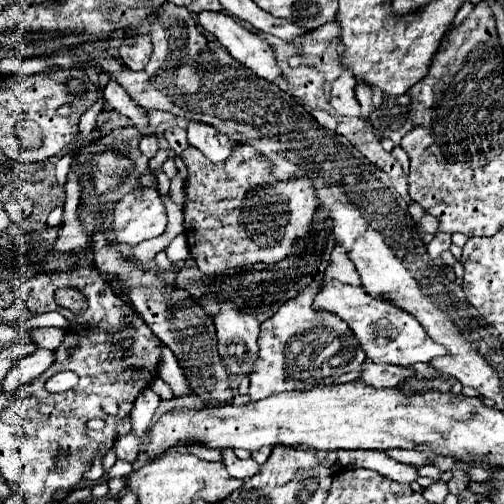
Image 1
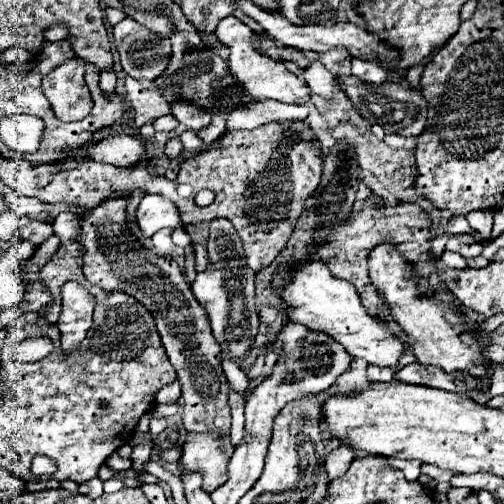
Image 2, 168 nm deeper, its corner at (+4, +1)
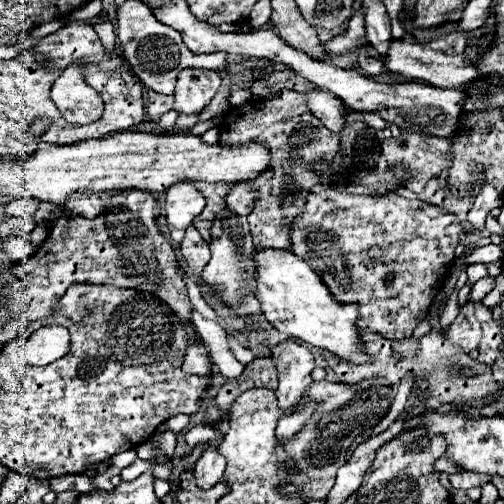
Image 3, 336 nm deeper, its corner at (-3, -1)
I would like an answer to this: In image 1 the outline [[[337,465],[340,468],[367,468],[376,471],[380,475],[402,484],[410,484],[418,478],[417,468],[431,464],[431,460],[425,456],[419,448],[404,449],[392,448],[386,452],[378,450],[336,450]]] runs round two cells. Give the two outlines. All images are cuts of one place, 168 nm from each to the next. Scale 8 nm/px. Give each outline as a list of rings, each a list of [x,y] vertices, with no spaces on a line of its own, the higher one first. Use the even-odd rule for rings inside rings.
[[[392,448],[391,450],[387,450],[385,454],[400,463],[413,465],[413,467],[417,468],[420,468],[420,466],[423,465],[431,464],[431,460],[429,460],[429,458],[425,456],[424,451],[419,448]]]
[[[336,450],[340,468],[367,468],[402,484],[410,484],[418,478],[417,467],[400,463],[378,450]]]

